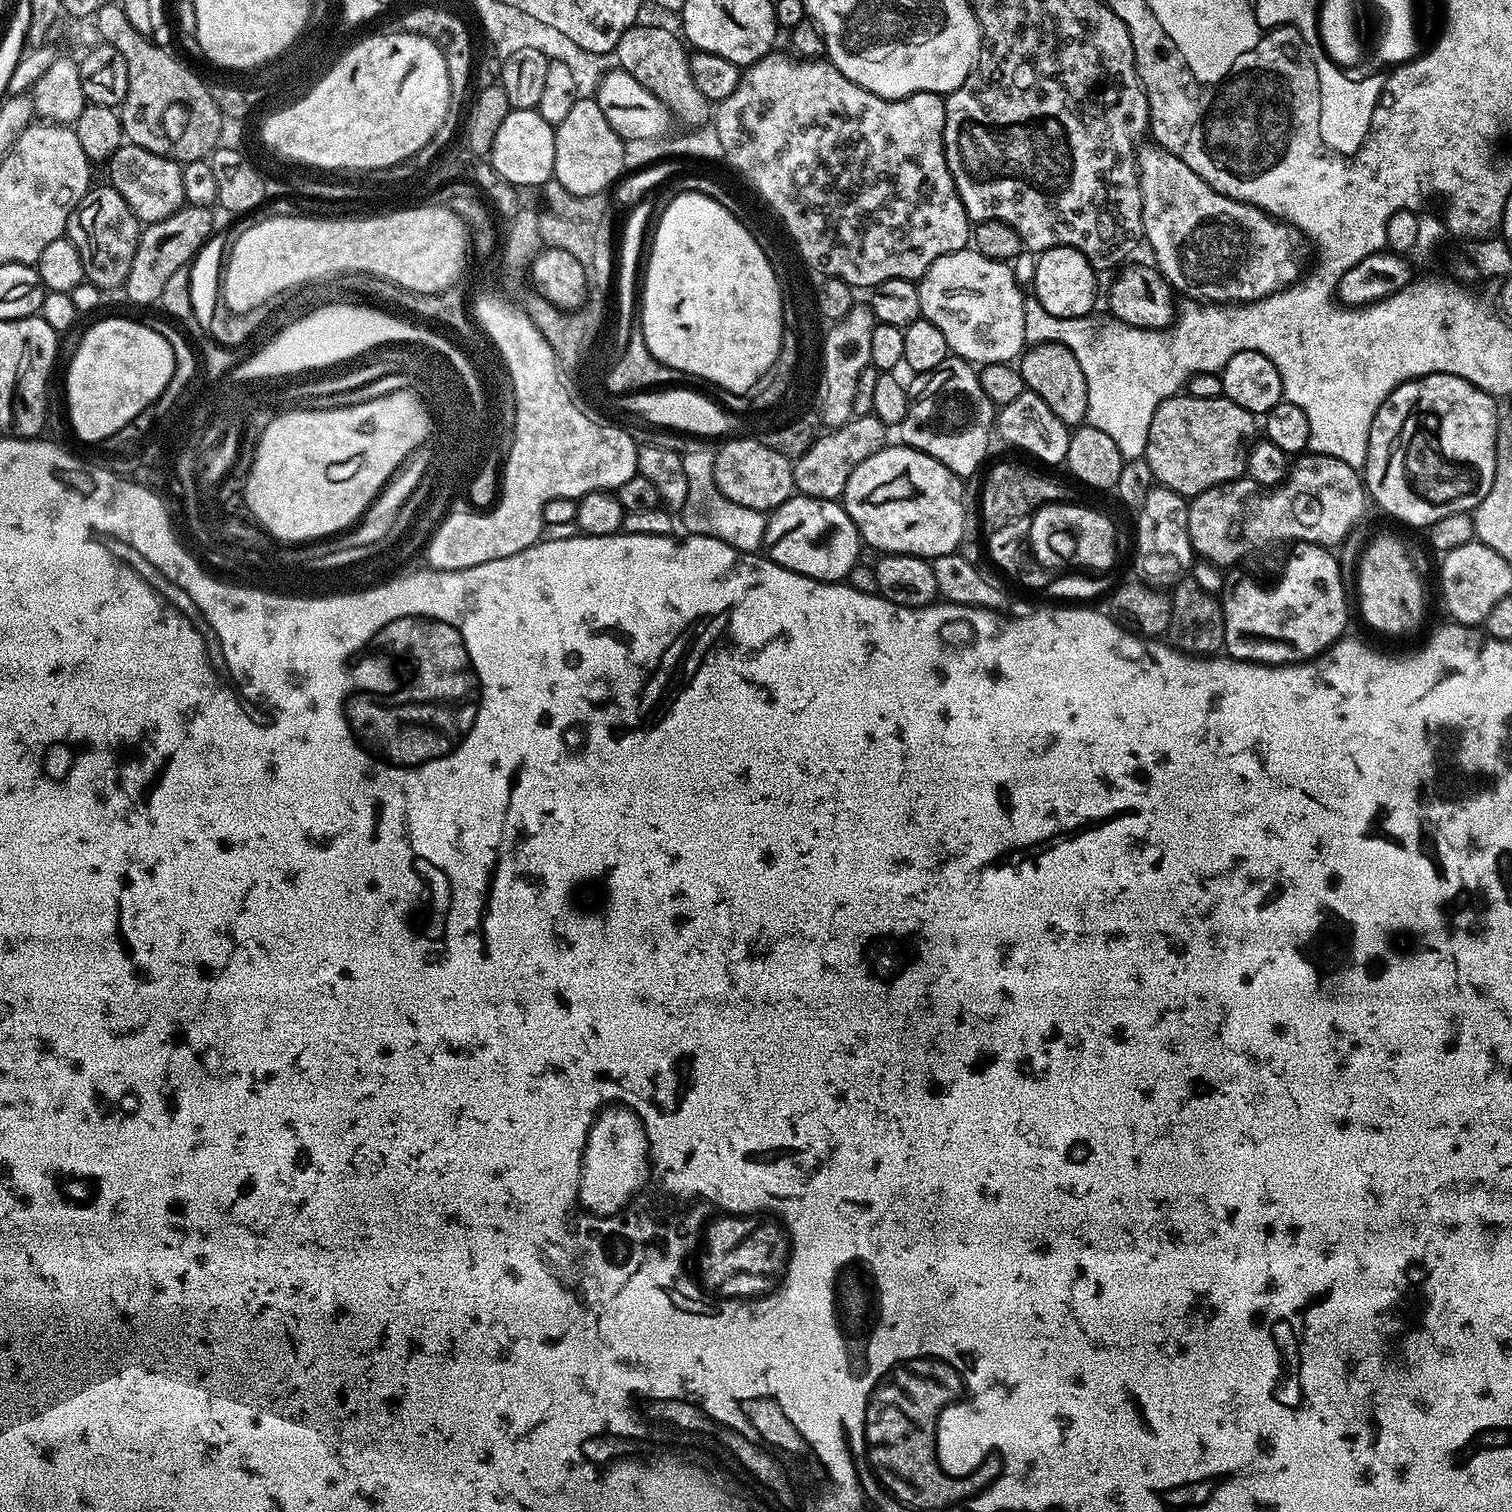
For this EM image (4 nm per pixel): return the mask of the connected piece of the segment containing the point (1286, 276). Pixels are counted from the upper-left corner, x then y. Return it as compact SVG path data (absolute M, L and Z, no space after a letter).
M1148 142L1139 149L1136 166L1140 173L1140 189L1144 199L1142 222L1144 240L1156 255L1155 267L1160 269L1165 280L1192 302L1230 304L1260 300L1281 288L1296 282L1299 273L1296 256L1292 253L1292 236L1289 225L1255 208L1253 204L1243 204L1229 196L1215 192L1186 162L1170 154L1159 144Z

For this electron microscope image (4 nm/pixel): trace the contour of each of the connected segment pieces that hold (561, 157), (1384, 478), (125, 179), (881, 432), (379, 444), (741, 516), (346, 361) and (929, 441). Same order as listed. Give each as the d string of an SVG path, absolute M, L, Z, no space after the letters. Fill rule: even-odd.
M577 98L570 106L570 114L555 125L553 177L570 194L579 196L598 196L607 193L612 183L621 179L620 171L624 168L625 141L606 122L606 114L592 98ZM588 99L588 100L584 100Z
M1430 374L1419 376L1416 380L1409 380L1407 384L1398 386L1382 402L1378 414L1374 414L1374 422L1370 426L1370 438L1366 450L1366 462L1362 469L1362 479L1367 495L1385 512L1412 528L1427 529L1428 525L1438 522L1438 518L1446 518L1450 514L1459 512L1471 513L1490 494L1490 486L1494 482L1494 462L1496 461L1496 406L1497 401L1480 388L1475 388L1470 382L1458 378L1454 374Z
M127 142L121 144L120 149L106 162L111 187L126 198L130 210L145 225L170 218L179 208L185 207L181 161L171 160L165 156L154 154L137 144Z
M871 415L853 417L842 427L831 429L818 436L814 446L804 456L797 457L793 463L792 477L795 480L795 489L801 495L820 500L839 499L853 470L870 454L885 447L886 432L888 432L887 425Z
M410 391L392 392L388 399L375 404L366 401L342 408L281 412L267 429L260 457L255 461L253 481L249 483L252 507L282 536L332 532L332 528L357 518L365 503L379 495L387 475L395 474L400 456L424 436L426 428L423 408L411 399Z
M697 450L683 453L682 467L686 469L686 506L682 513L682 528L685 533L694 536L709 536L726 542L726 546L734 546L739 552L761 551L768 516L758 510L750 510L750 506L738 506L738 502L730 502L718 490L714 482L712 462L713 453Z
M324 304L321 308L316 308L313 312L305 314L301 320L285 323L282 334L271 337L267 342L261 343L257 350L260 356L257 356L253 351L239 361L242 367L246 368L246 376L250 374L265 373L281 373L292 372L292 382L298 378L298 370L302 372L302 378L310 379L314 372L320 373L320 368L328 368L329 370L339 369L343 364L344 366L351 365L353 362L358 362L358 350L362 354L362 362L366 362L366 350L372 348L372 344L376 342L384 342L384 340L392 339L397 342L404 342L404 340L411 340L413 342L424 342L424 332L416 332L416 322L409 320L399 320L396 316L391 316L388 312L383 312L383 307L369 306L364 304Z
M949 355L932 372L922 372L911 377L907 385L908 408L906 418L898 425L905 445L930 454L961 478L975 477L976 467L988 456L988 443L994 440L994 421L997 405L986 398L982 390L979 371L959 356Z

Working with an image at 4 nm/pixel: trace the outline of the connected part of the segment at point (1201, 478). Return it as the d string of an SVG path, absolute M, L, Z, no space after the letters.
M1177 394L1163 400L1150 418L1150 434L1146 438L1143 460L1152 471L1153 481L1161 488L1174 490L1178 495L1191 498L1210 490L1215 484L1229 484L1245 475L1248 450L1258 432L1258 420L1253 413L1242 410L1238 402L1230 402L1226 397L1194 398L1187 394Z

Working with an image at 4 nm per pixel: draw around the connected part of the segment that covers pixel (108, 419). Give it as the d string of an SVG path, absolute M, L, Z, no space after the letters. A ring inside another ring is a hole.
M116 316L113 320L100 320L84 337L80 340L80 345L76 348L76 353L72 356L72 361L68 364L68 416L72 419L72 428L76 431L77 441L80 442L99 442L116 436L124 427L128 426L133 418L142 414L142 410L146 410L152 405L162 394L162 390L166 390L166 386L170 382L170 378L174 374L175 366L178 363L178 354L170 346L170 342L156 333L147 323L139 324L136 320L123 320L122 317Z

